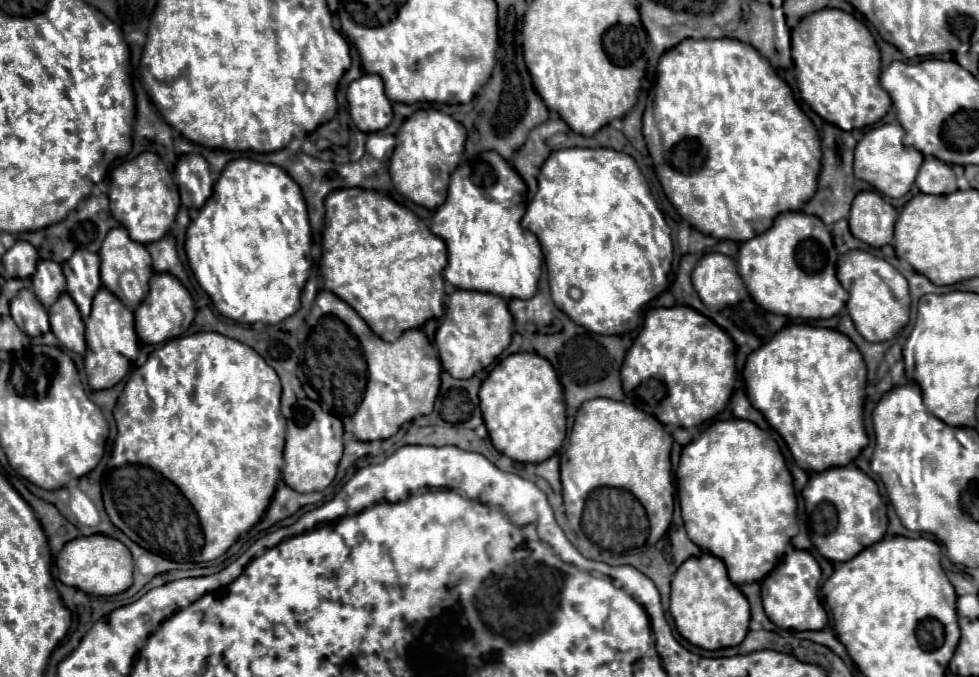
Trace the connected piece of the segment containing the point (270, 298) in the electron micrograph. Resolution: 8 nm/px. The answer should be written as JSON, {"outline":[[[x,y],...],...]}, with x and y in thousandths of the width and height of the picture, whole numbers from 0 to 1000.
{"outline":[[[254,233],[236,236],[218,275],[218,290],[191,337],[189,372],[203,422],[213,434],[224,464],[248,479],[285,479],[305,458],[305,437],[316,411],[318,337],[307,278],[281,242]]]}

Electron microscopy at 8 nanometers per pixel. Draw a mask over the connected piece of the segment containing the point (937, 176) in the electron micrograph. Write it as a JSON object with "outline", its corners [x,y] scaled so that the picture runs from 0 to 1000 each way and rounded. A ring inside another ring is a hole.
{"outline":[[[945,233],[943,245],[939,248],[935,272],[943,287],[971,287],[978,281],[971,245],[959,239],[957,233]]]}

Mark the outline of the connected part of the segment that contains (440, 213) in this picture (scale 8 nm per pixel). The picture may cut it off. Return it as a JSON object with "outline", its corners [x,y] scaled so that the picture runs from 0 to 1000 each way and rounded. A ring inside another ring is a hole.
{"outline":[[[506,225],[493,227],[491,236],[473,239],[459,269],[459,287],[453,304],[446,307],[441,323],[440,343],[455,355],[459,369],[459,390],[453,402],[455,414],[465,425],[502,431],[516,443],[522,440],[542,440],[549,431],[549,414],[553,405],[553,363],[549,352],[532,337],[532,322],[536,316],[536,284],[538,275],[532,260]]]}

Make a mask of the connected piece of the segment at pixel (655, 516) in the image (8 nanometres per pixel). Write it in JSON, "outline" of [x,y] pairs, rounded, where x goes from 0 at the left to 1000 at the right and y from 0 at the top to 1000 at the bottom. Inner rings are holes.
{"outline":[[[606,588],[598,594],[589,614],[581,644],[579,677],[581,688],[575,688],[575,739],[577,756],[587,783],[591,783],[591,759],[596,756],[596,733],[606,721],[624,718],[636,721],[649,730],[663,762],[663,806],[669,806],[671,798],[681,786],[687,765],[687,703],[685,703],[685,668],[687,644],[679,638],[679,629],[673,626],[671,617],[659,612],[647,597],[622,591],[622,588]],[[675,629],[675,647],[673,647]],[[679,659],[681,659],[681,682],[679,682]]]}

